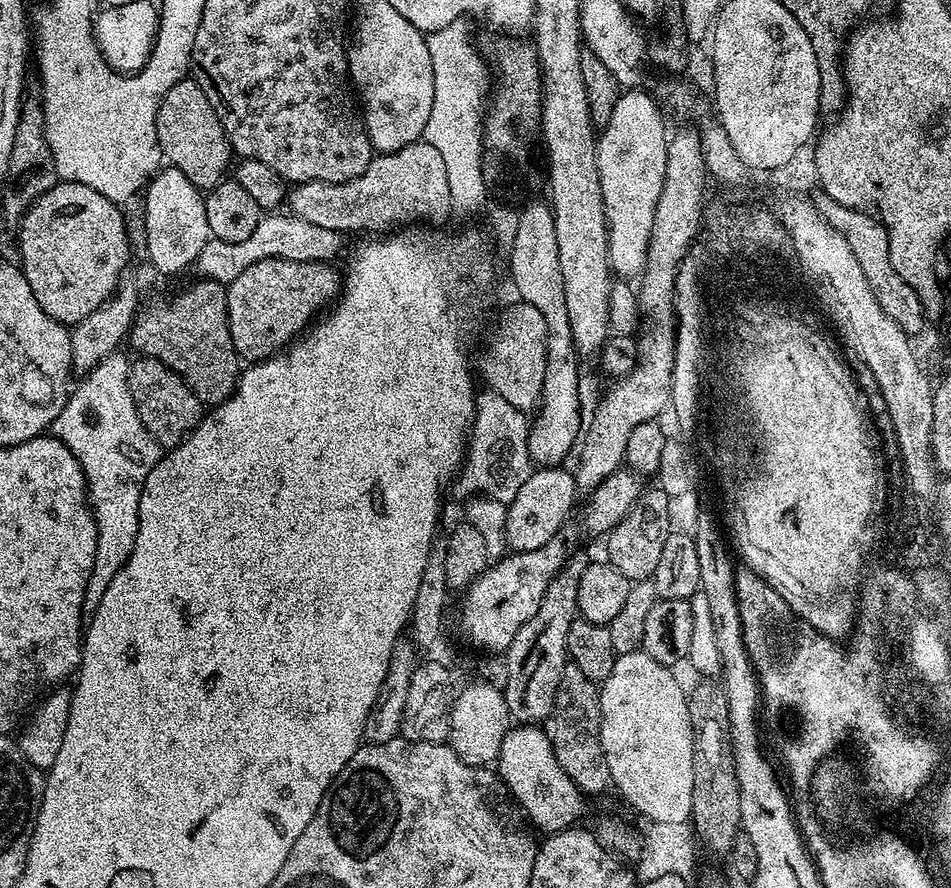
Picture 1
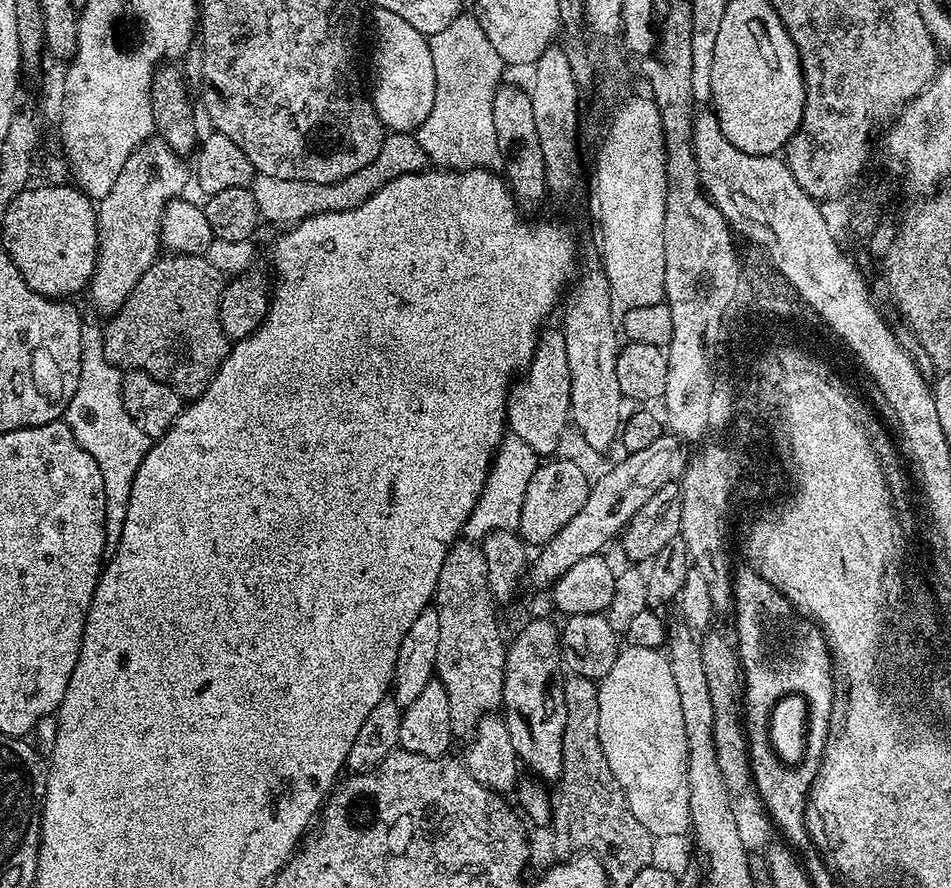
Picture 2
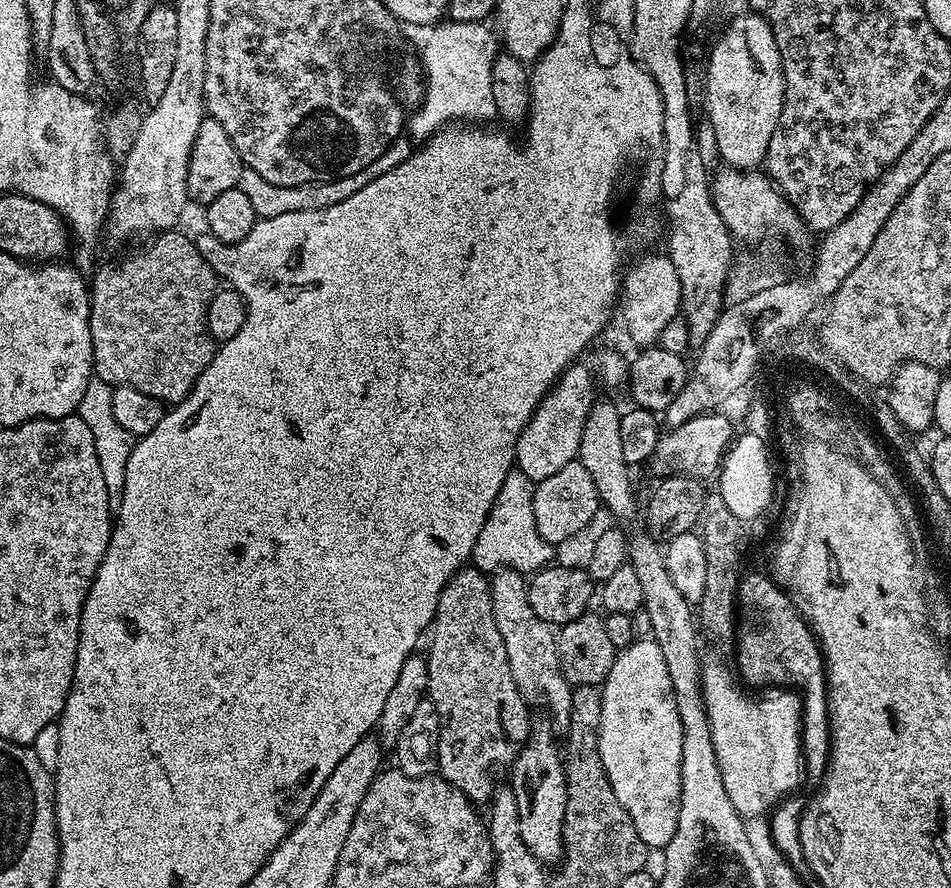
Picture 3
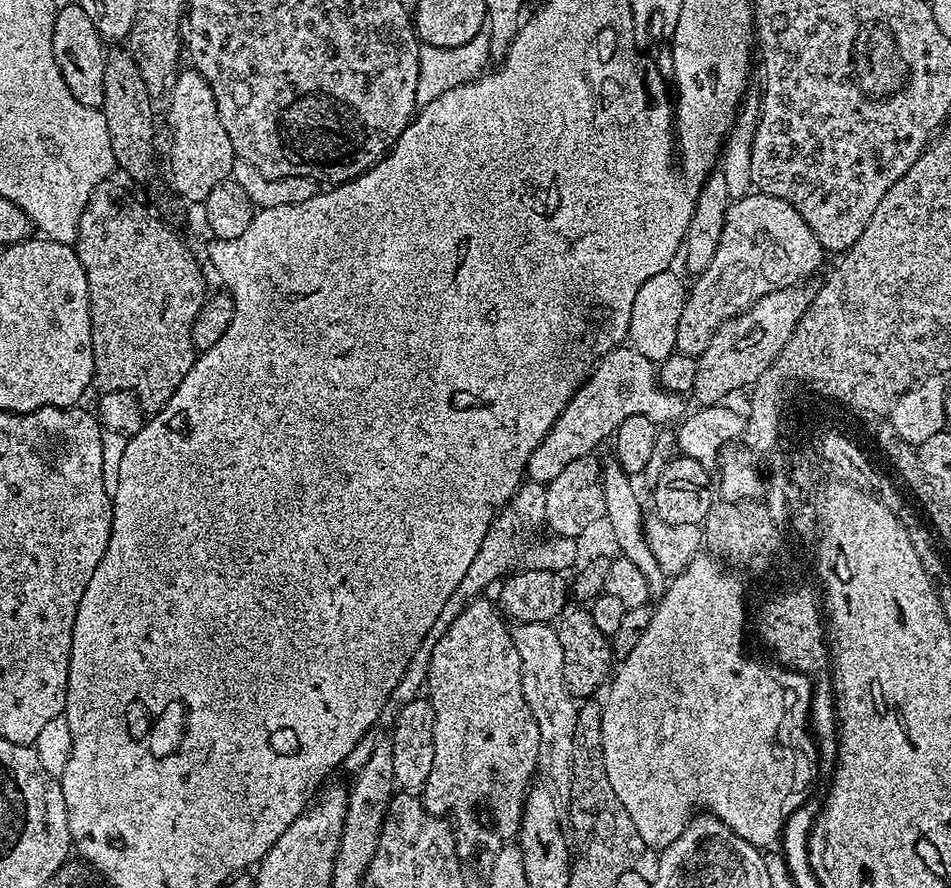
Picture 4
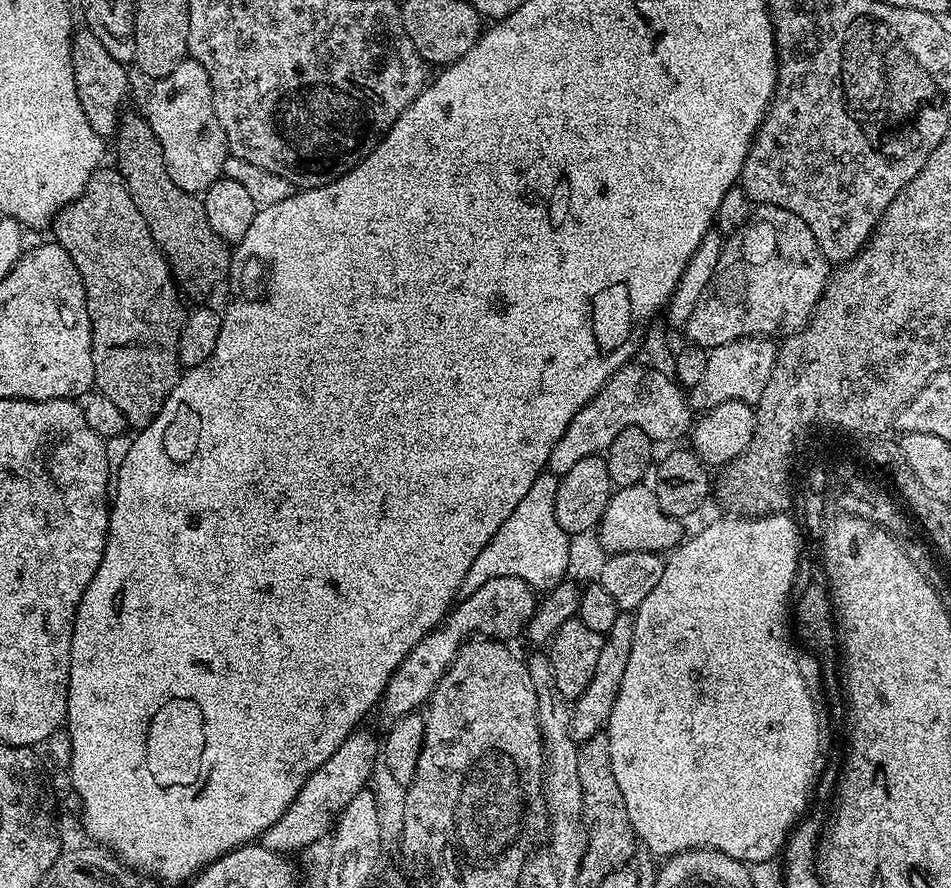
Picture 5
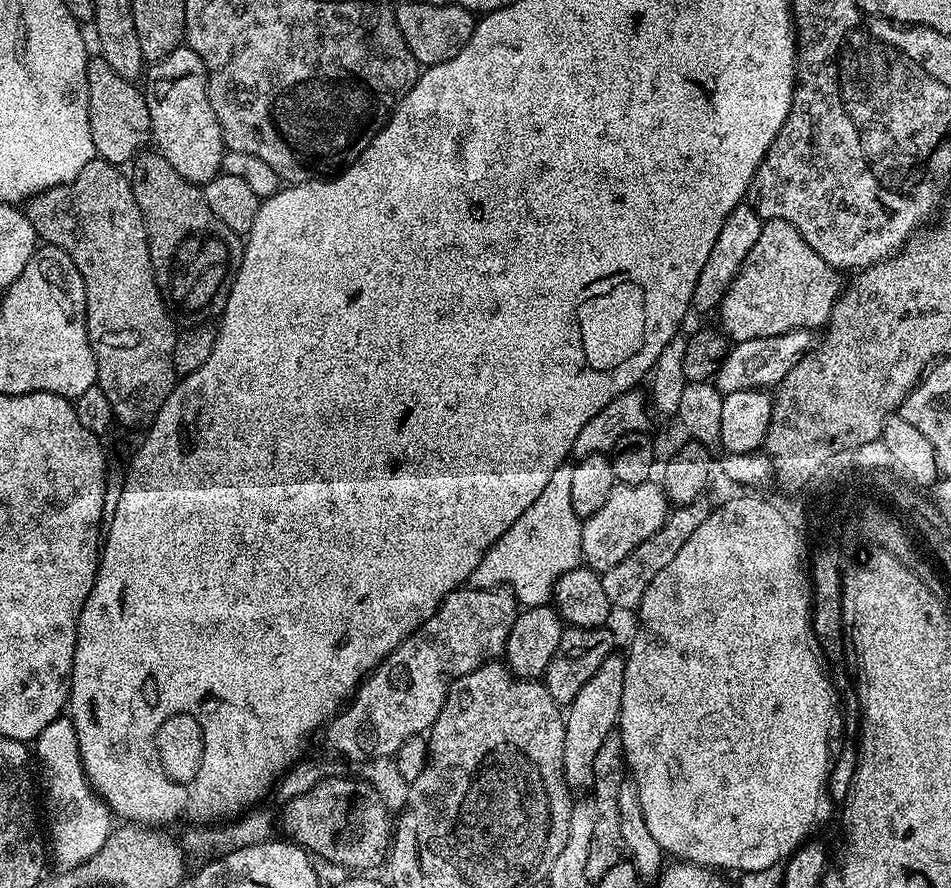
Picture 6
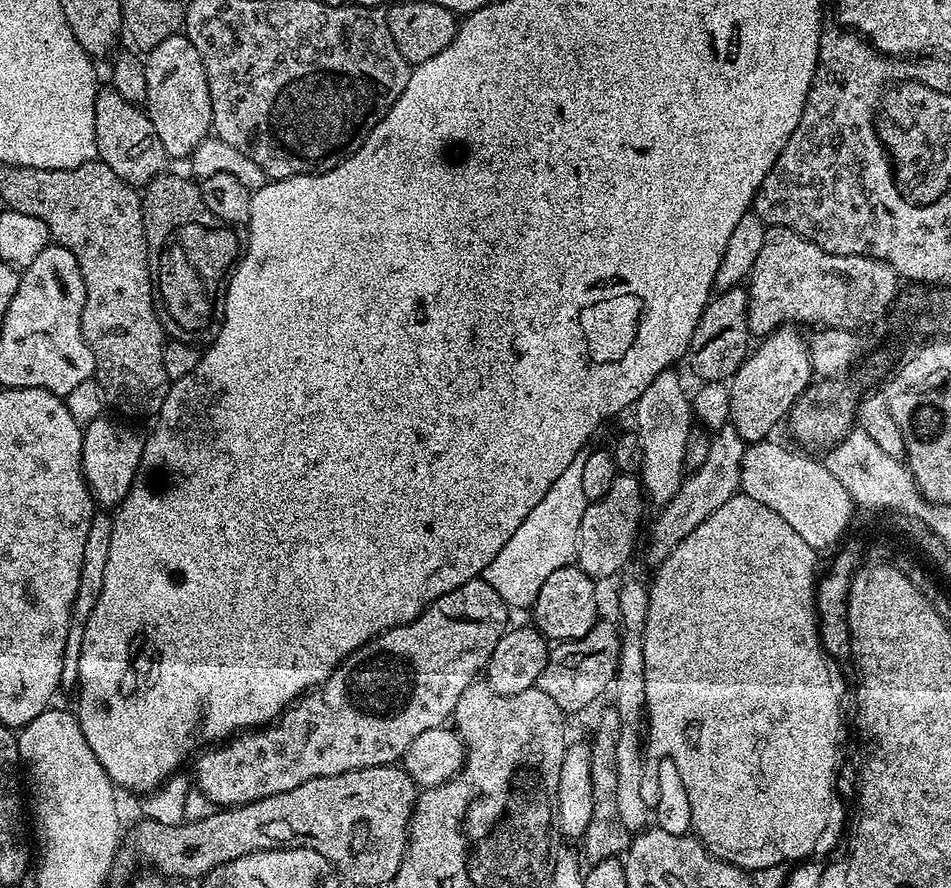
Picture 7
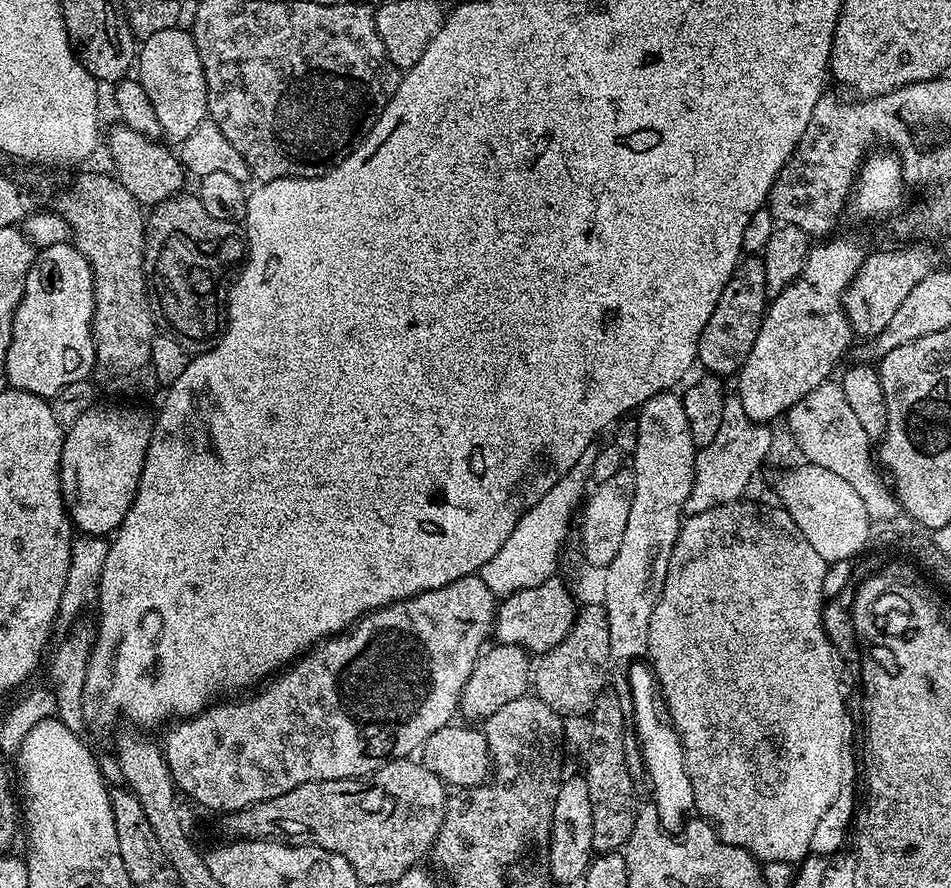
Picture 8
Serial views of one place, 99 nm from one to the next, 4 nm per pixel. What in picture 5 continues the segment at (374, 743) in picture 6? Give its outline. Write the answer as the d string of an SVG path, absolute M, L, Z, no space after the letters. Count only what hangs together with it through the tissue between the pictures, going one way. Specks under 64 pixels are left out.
M504 577L491 579L486 585L481 586L478 590L469 596L463 597L444 617L443 621L436 625L427 636L410 650L410 654L394 670L390 682L386 686L382 697L382 709L389 718L405 716L411 712L423 709L431 701L432 692L438 686L438 682L444 677L444 672L452 665L452 659L460 653L461 644L465 643L466 638L491 638L501 642L511 641L511 636L516 636L527 629L530 618L536 613L538 605L538 592L518 577Z

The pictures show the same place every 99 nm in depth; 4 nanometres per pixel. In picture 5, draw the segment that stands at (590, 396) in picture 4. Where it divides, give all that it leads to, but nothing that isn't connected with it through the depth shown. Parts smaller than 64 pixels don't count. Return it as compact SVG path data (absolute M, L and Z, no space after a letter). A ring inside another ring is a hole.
M755 335L747 339L726 342L711 349L708 352L706 378L690 390L692 404L697 408L697 413L703 414L709 408L731 400L756 405L762 398L762 390L766 390L766 382L770 382L770 374L776 365L778 344L772 340L775 339ZM629 362L618 369L602 386L602 390L566 426L566 434L554 446L548 459L547 471L557 477L569 472L582 458L607 453L610 442L630 426L646 430L653 442L680 440L689 435L694 423L692 404L687 400L685 389L672 376L659 373L647 364Z

